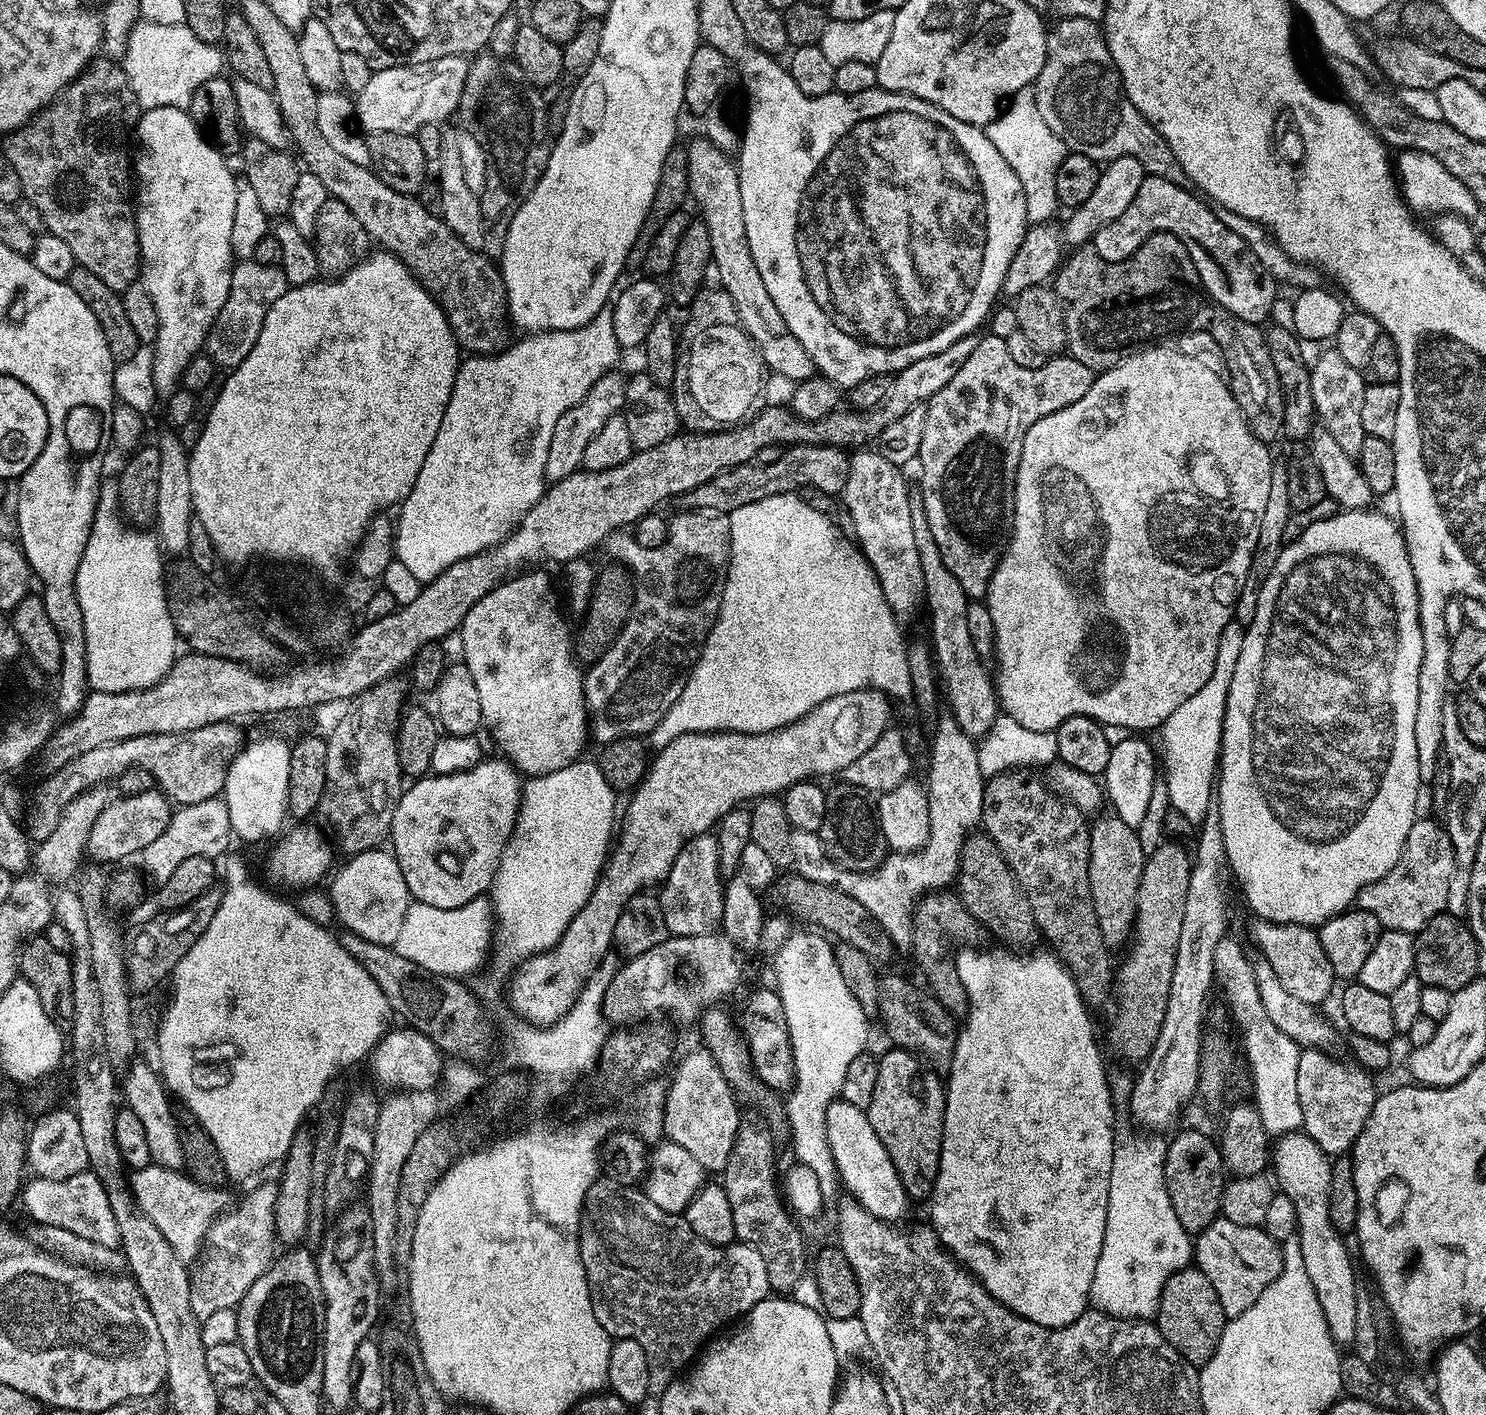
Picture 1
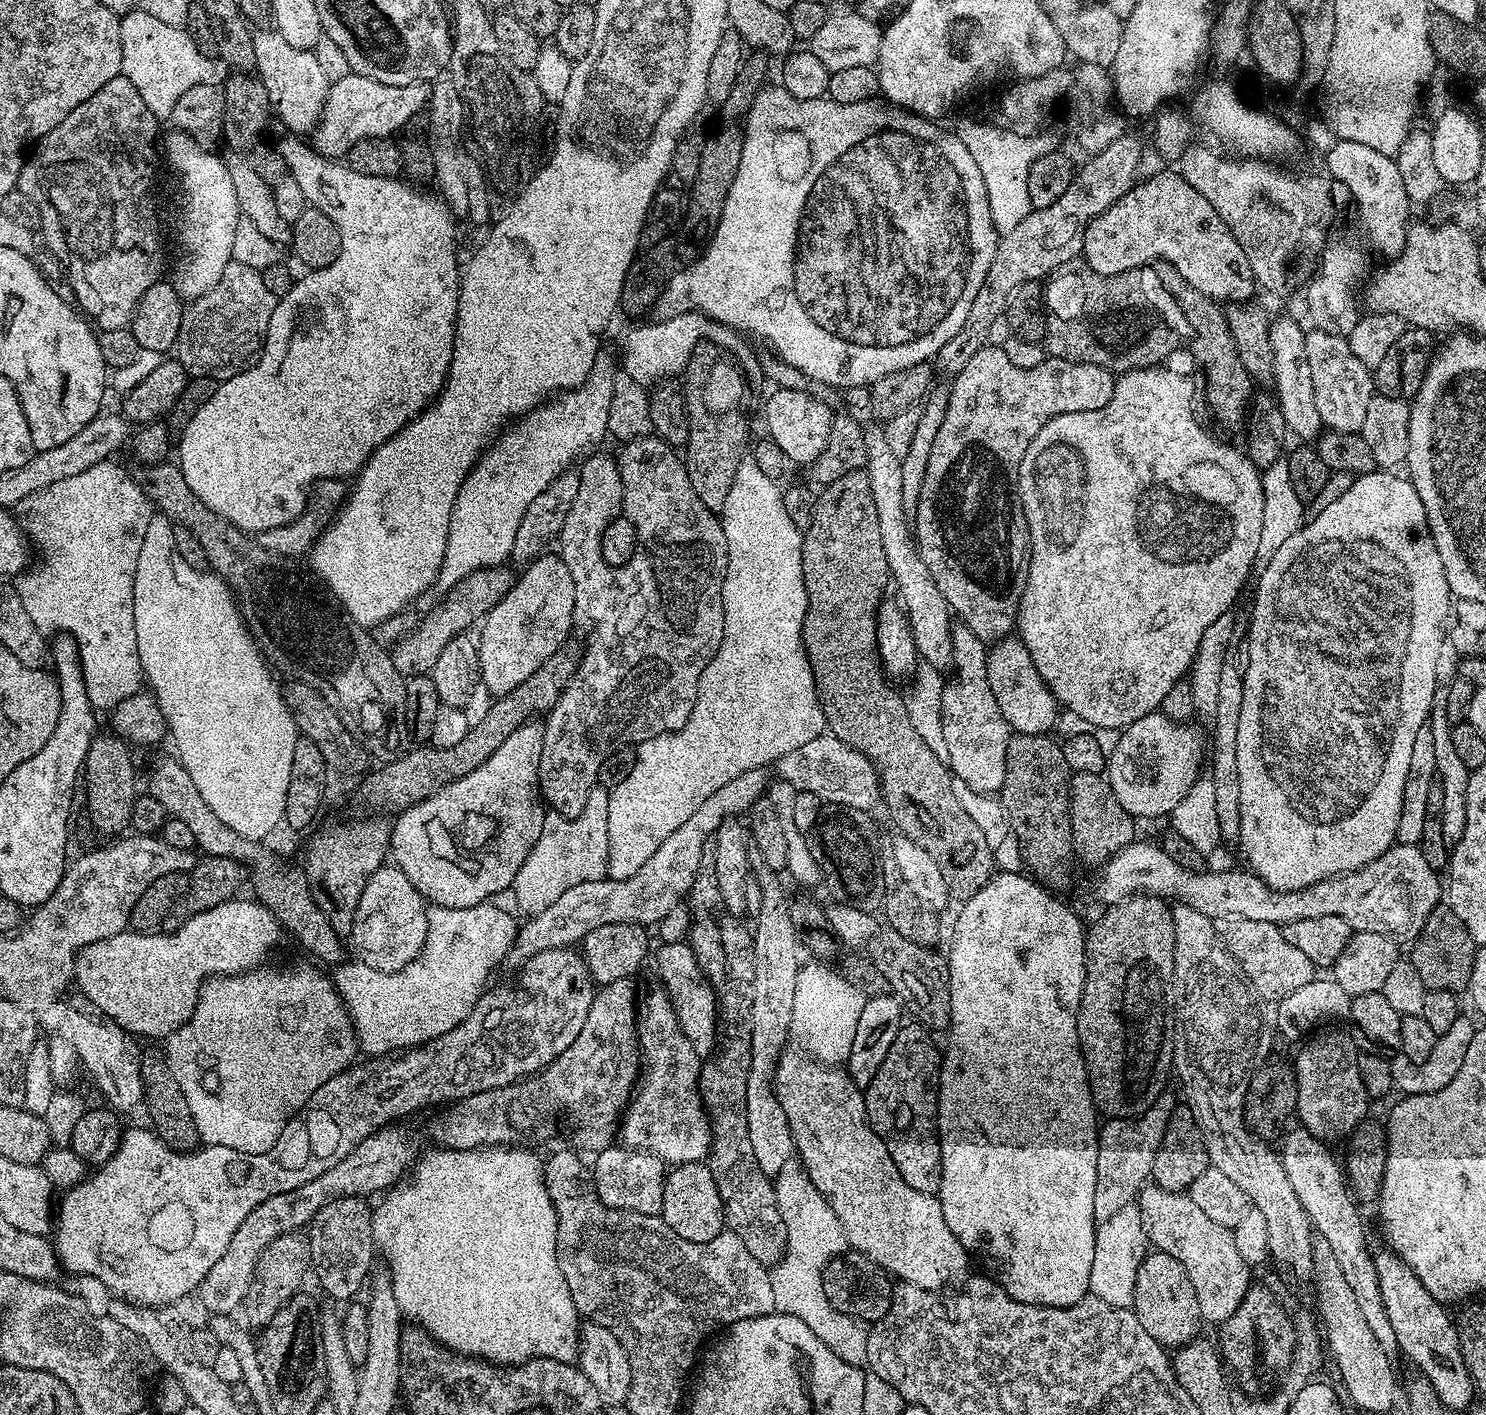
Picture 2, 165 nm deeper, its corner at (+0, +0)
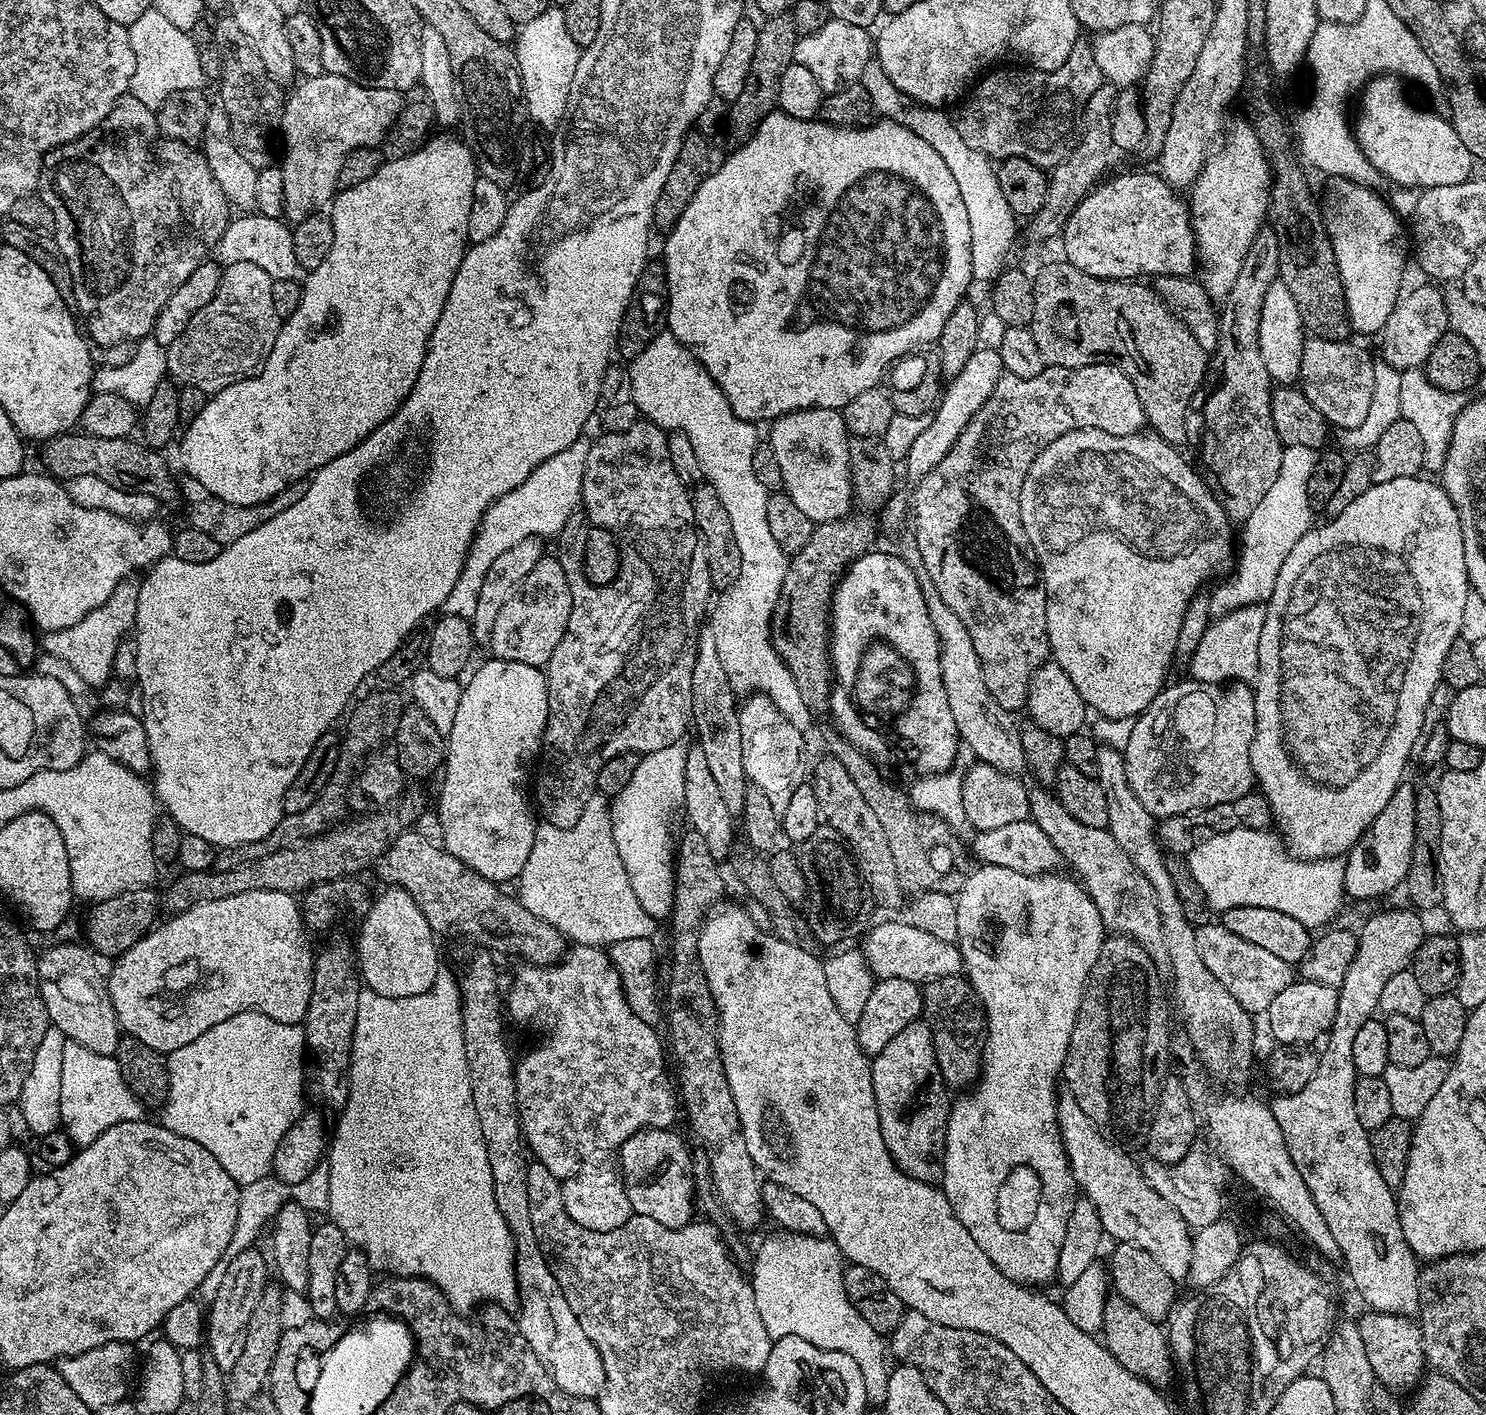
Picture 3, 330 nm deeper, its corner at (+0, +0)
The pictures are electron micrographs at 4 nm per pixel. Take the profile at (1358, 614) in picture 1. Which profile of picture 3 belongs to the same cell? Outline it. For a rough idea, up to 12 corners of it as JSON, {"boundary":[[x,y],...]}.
{"boundary":[[1443,487],[1286,554],[1250,762],[1301,860],[1405,779],[1470,591]]}

